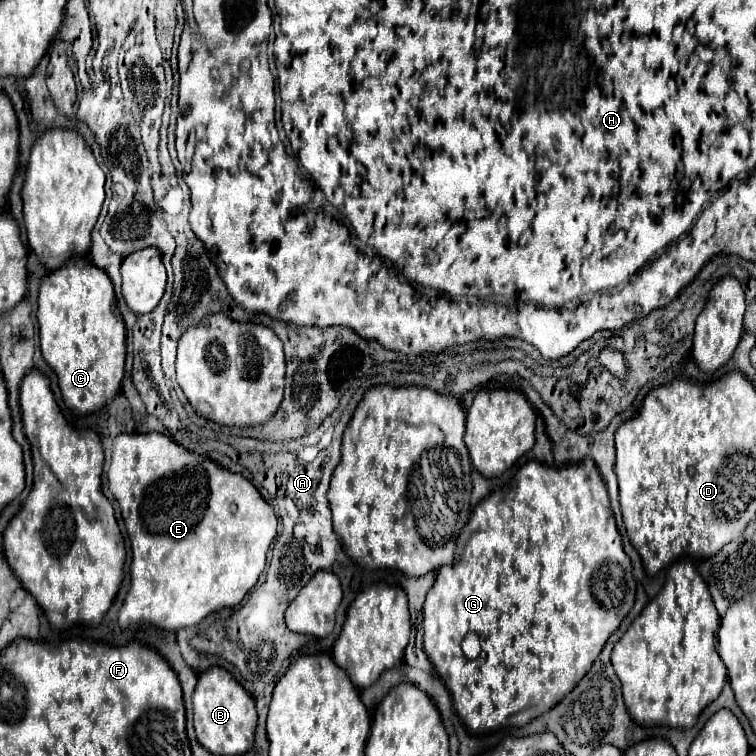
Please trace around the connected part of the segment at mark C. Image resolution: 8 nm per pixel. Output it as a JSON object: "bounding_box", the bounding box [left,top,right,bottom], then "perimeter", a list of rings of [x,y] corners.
{"bounding_box":[36,256,126,412],"perimeter":[[[74,256],[40,282],[36,312],[40,350],[58,376],[66,406],[74,412],[94,412],[120,390],[126,358],[126,330],[114,304],[116,298],[108,274],[100,272],[86,256]]]}

